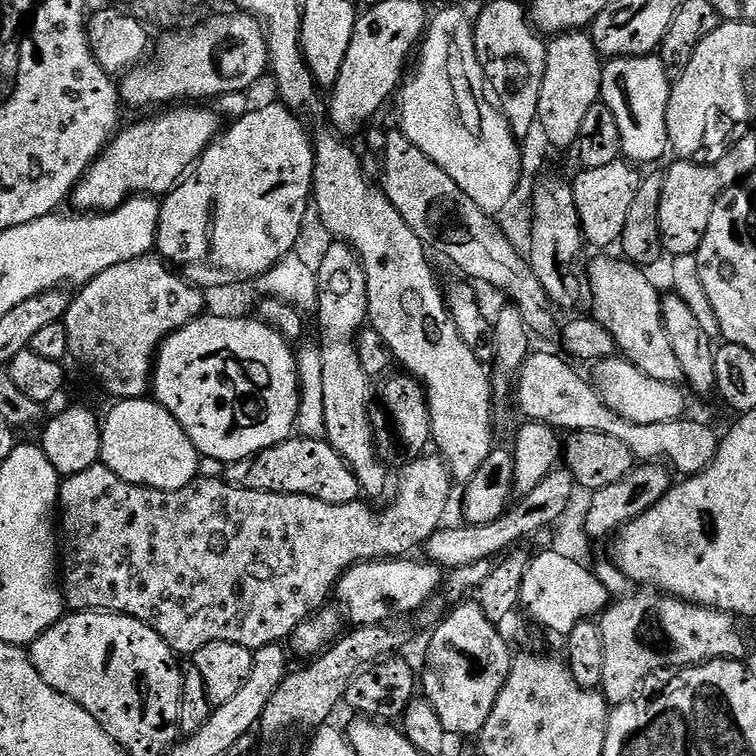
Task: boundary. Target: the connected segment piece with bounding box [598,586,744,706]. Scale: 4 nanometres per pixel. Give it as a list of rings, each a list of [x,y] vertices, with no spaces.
[[[651,586],[632,590],[629,596],[609,603],[599,617],[602,634],[602,682],[600,688],[609,705],[624,704],[641,691],[640,683],[651,672],[663,668],[679,670],[706,660],[740,660],[744,652],[744,636],[737,617],[687,604],[679,596],[669,596]]]

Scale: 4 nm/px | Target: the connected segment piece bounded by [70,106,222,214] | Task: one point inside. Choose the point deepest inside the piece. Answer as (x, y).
(150, 158)

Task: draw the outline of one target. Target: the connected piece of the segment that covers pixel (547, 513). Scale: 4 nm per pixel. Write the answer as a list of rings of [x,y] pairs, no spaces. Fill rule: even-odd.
[[[557,467],[542,482],[538,482],[538,486],[530,490],[530,494],[519,497],[508,511],[503,512],[494,522],[465,523],[464,528],[447,528],[447,526],[437,528],[436,533],[428,539],[426,545],[427,559],[441,570],[451,570],[470,566],[482,560],[492,560],[499,554],[515,549],[521,543],[519,540],[524,540],[527,536],[542,531],[543,528],[551,529],[555,525],[562,510],[568,505],[571,491],[576,484],[567,467]]]

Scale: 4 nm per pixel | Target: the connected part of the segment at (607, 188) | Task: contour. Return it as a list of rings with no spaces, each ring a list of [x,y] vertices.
[[[621,158],[610,162],[610,166],[584,168],[571,181],[574,194],[574,206],[578,206],[580,229],[585,241],[596,248],[608,248],[619,245],[622,230],[626,227],[626,218],[630,215],[630,206],[634,203],[636,188],[641,182],[641,173],[629,161]]]

